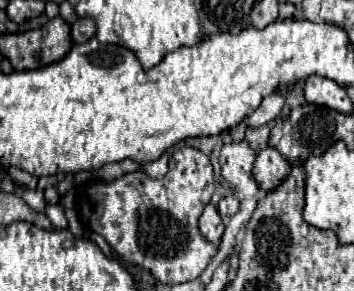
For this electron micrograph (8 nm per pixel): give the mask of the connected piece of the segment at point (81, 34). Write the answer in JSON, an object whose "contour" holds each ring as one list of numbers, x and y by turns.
{"contour":[[79,18,71,24,71,42,73,44,81,44,85,40,89,40,89,36,95,34,95,24,91,18]]}

